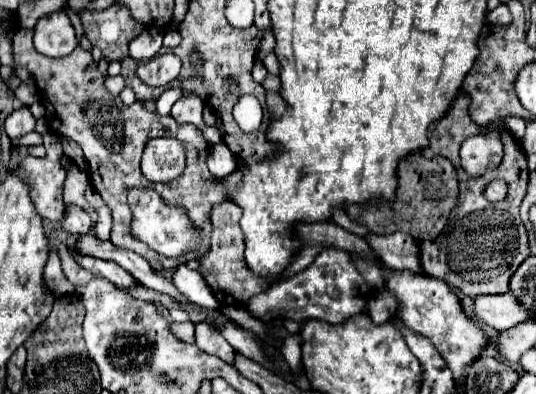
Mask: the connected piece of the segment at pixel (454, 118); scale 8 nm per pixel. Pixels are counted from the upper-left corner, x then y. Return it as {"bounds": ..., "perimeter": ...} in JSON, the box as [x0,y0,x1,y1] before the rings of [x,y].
{"bounds":[428,96,486,162],"perimeter":[[[458,96],[448,114],[428,132],[430,154],[444,156],[450,162],[460,162],[460,144],[464,138],[470,138],[478,132],[486,132],[486,126],[480,126],[468,118],[468,96]]]}

